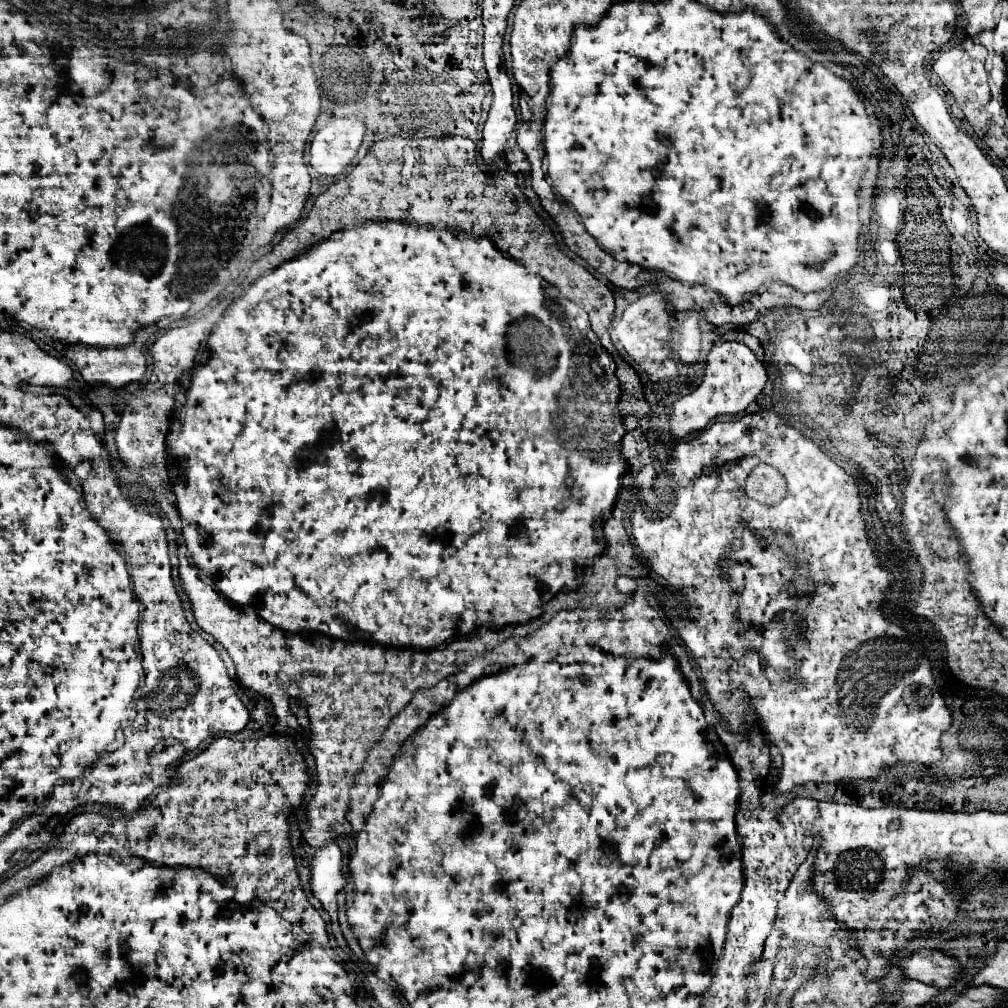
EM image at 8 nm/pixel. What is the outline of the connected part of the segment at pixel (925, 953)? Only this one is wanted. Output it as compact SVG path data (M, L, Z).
M918 948L910 956L902 958L900 964L904 976L920 980L924 984L934 984L936 988L948 988L954 984L960 966L956 960L944 956L942 952L934 952L932 962L932 950L930 948Z

